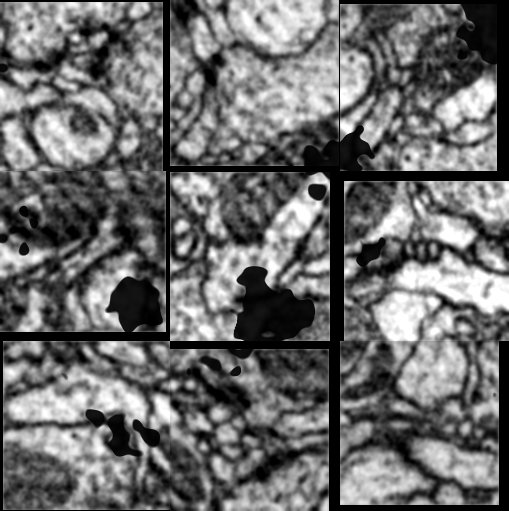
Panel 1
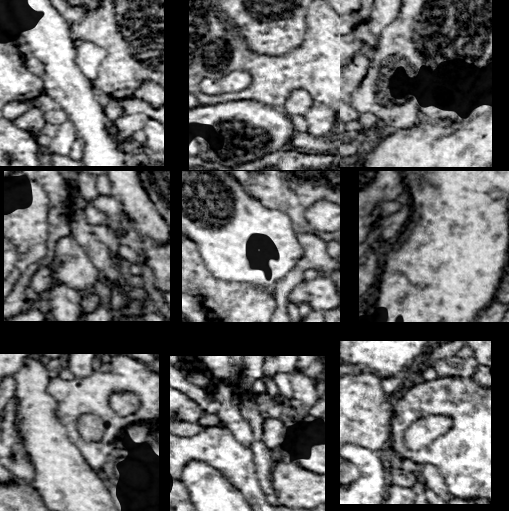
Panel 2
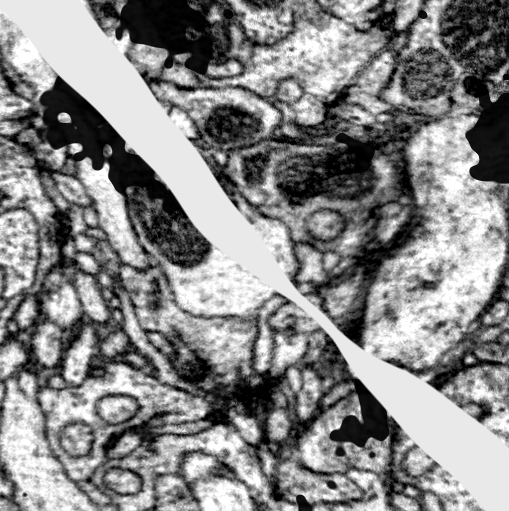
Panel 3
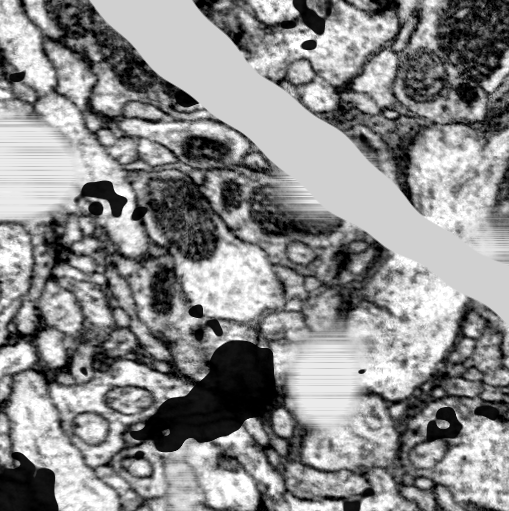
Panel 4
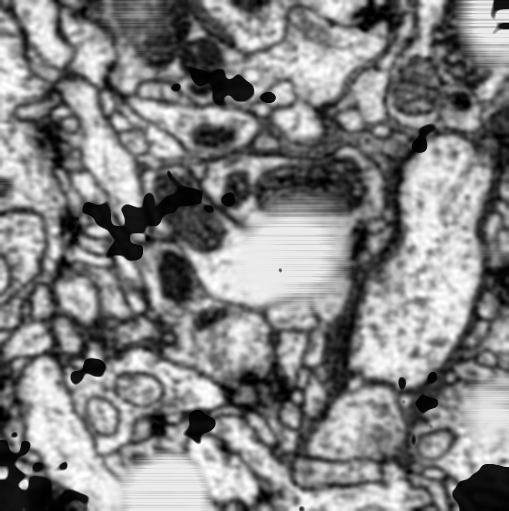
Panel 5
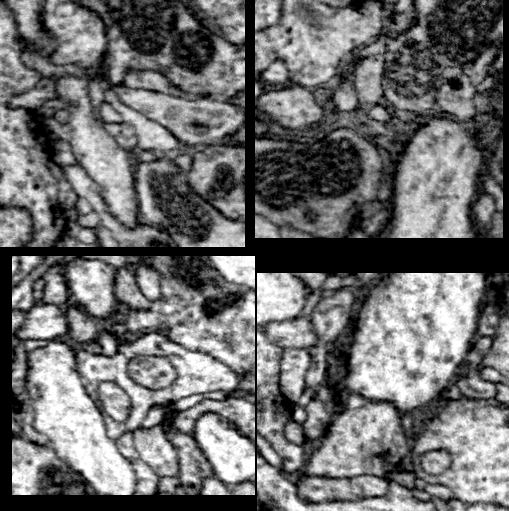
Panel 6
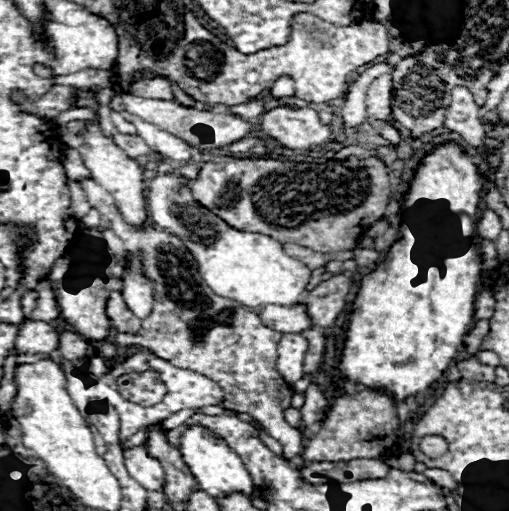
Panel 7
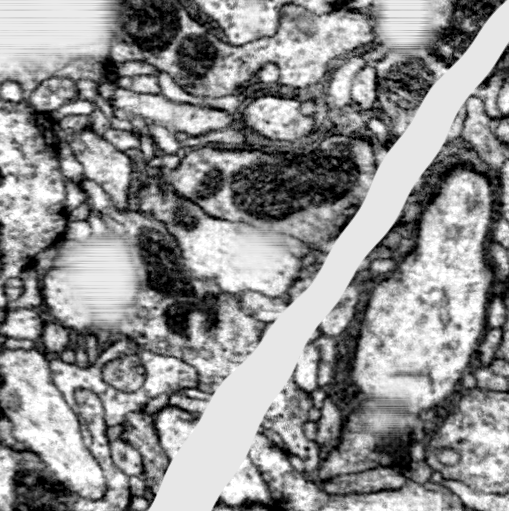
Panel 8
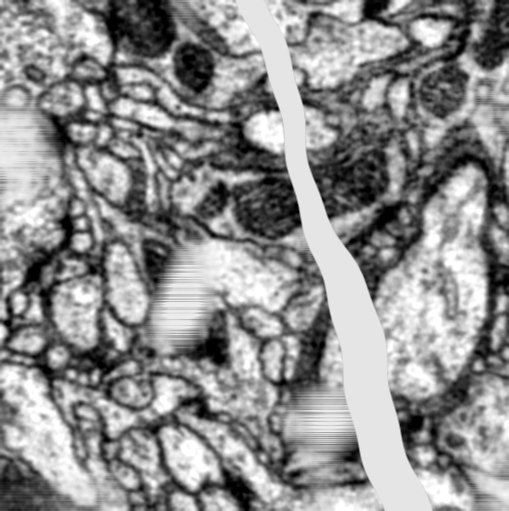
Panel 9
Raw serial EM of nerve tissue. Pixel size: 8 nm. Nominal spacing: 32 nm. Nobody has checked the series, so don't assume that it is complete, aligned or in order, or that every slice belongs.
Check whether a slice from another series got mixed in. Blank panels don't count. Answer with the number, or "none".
1

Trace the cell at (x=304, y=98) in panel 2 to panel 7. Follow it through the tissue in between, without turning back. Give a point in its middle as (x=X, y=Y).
(x=285, y=87)

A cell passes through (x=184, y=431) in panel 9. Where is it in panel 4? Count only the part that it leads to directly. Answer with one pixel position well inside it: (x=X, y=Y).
(x=227, y=488)

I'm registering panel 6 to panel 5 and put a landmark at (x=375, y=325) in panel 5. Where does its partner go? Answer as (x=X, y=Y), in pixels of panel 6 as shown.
(x=377, y=342)

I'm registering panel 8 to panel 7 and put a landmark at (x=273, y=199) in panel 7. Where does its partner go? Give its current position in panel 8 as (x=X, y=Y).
(x=256, y=187)

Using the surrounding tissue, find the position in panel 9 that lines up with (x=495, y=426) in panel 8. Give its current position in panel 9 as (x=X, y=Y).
(x=502, y=410)

